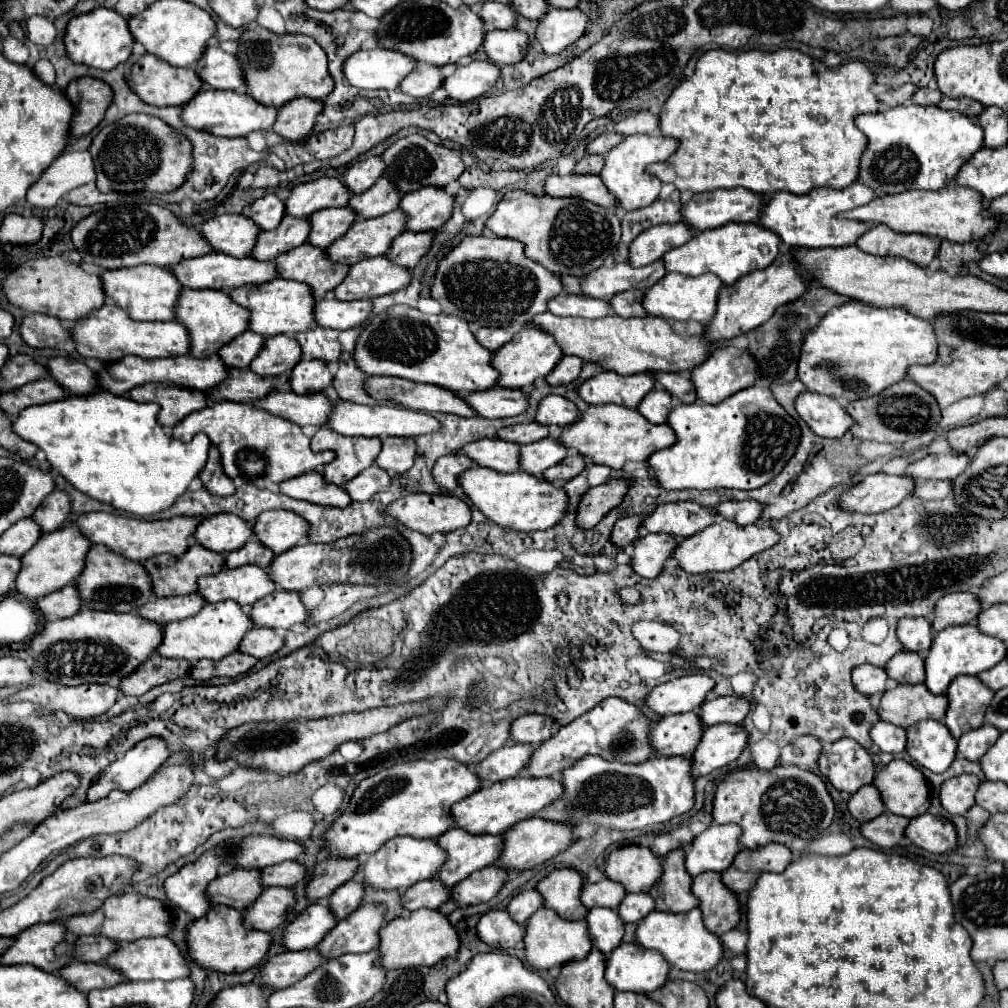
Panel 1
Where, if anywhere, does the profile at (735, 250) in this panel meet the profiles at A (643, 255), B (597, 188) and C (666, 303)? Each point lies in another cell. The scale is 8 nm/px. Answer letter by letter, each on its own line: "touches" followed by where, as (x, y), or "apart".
A: touches (679, 245)
B: apart
C: touches (699, 275)

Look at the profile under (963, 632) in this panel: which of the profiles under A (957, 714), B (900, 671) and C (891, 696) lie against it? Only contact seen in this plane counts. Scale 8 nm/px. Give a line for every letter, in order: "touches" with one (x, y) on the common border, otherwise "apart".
A: touches (955, 677)
B: touches (923, 669)
C: touches (930, 691)

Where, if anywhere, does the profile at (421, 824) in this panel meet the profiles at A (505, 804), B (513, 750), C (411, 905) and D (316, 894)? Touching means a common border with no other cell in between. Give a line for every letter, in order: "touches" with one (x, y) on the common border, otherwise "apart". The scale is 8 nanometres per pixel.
A: touches (458, 801)
B: touches (475, 774)
C: apart
D: touches (342, 858)

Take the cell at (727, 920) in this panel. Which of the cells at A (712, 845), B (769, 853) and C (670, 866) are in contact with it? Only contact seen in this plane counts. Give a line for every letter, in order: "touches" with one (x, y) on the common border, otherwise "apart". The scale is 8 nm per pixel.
A: touches (707, 871)
B: touches (725, 885)
C: touches (693, 893)

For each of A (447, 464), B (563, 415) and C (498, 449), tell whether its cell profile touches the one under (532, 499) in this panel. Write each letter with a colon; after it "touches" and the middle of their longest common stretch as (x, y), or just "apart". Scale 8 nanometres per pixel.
A: touches (462, 472)
B: apart
C: touches (496, 470)

